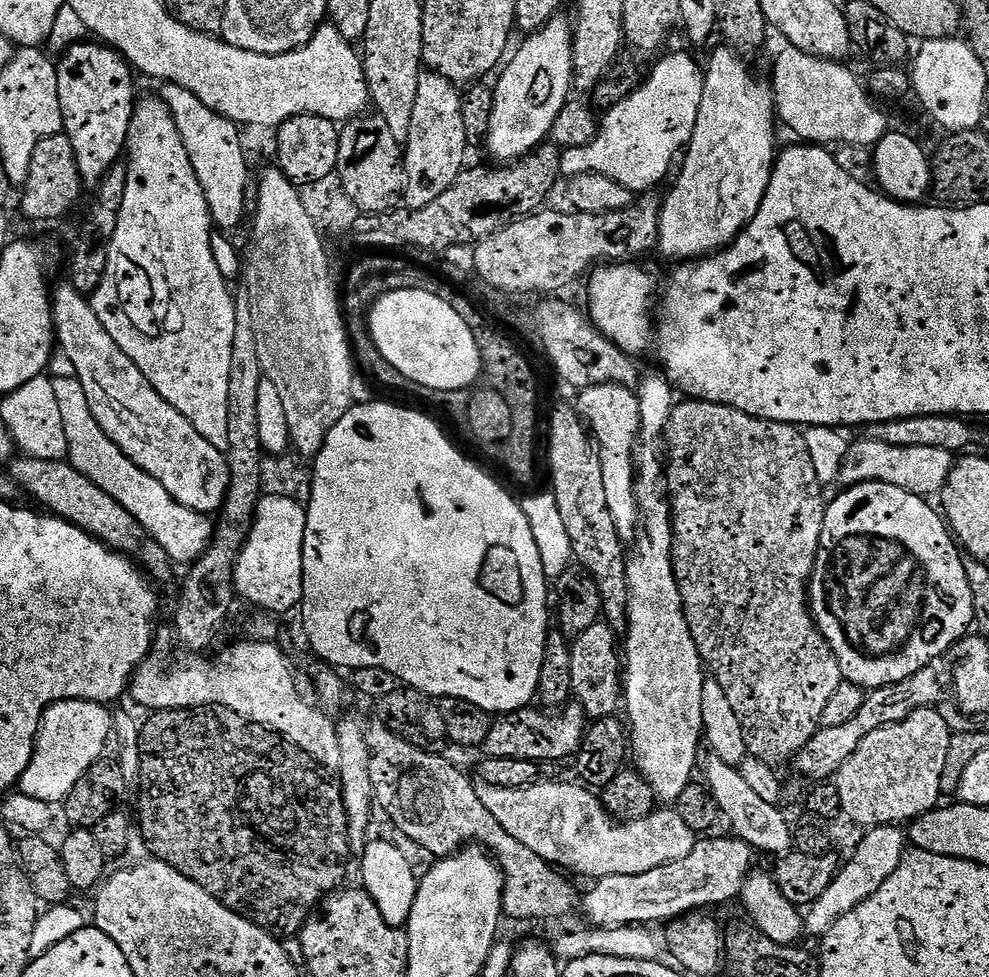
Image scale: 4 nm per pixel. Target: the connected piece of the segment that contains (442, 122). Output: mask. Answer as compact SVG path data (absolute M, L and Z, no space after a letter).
M427 70L421 71L418 78L418 99L414 102L414 114L410 117L410 134L402 146L402 163L404 165L402 200L409 208L430 206L430 202L434 202L434 198L439 198L441 194L446 194L446 190L450 190L450 186L458 178L458 174L466 167L464 151L469 151L470 145L466 134L466 125L462 123L461 95L461 89L446 78L442 78L442 74Z

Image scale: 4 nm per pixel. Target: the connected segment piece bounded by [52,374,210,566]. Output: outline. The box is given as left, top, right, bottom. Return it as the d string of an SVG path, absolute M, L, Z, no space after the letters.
M75 375L60 376L52 384L52 396L56 399L56 412L62 430L66 430L68 443L67 459L94 486L106 490L114 502L118 502L139 522L147 539L158 542L162 550L166 550L168 559L173 565L191 566L203 556L210 543L210 520L205 513L190 510L190 506L182 506L158 478L150 478L146 470L142 470L114 441L98 426L90 406L86 402L86 390L82 390L82 382Z

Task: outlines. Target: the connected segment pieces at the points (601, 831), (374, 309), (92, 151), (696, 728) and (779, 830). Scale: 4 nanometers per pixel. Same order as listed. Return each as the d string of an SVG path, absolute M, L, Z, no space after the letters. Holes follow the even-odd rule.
M539 780L529 787L514 790L480 781L475 785L482 806L522 846L529 847L553 867L589 880L614 874L630 877L658 870L658 866L686 858L698 839L698 834L690 830L674 810L657 810L644 819L616 821L604 808L599 795L578 782Z
M393 287L391 291L371 305L366 317L368 335L380 351L380 357L394 366L394 370L398 370L405 381L413 380L414 383L429 388L433 394L471 389L477 383L475 380L482 376L482 365L476 339L470 326L466 326L462 314L458 314L458 310L454 310L454 306L450 306L450 302L446 302L438 292L397 287Z
M81 42L72 44L59 57L56 70L63 135L68 136L70 146L74 146L81 181L95 186L126 152L128 131L138 99L132 85L133 65L103 42Z
M645 375L638 385L638 395L640 398L640 438L636 446L636 497L638 498L638 506L640 507L640 518L642 521L642 535L635 541L634 547L631 549L628 556L628 626L626 635L628 638L622 642L622 708L626 715L626 724L630 729L630 760L635 771L644 776L650 786L654 790L657 801L675 802L678 794L682 794L682 790L686 790L688 784L693 783L694 776L692 771L697 771L698 761L701 759L700 748L702 752L702 737L704 735L704 723L702 722L702 686L706 679L706 669L698 654L698 648L694 642L694 638L690 634L690 626L686 622L686 614L684 613L684 603L682 602L682 594L678 590L678 582L674 578L674 570L672 569L672 505L666 495L666 460L662 455L662 441L664 438L664 427L668 424L668 419L674 407L674 389L663 375L656 376Z
M709 755L703 761L702 772L704 768L703 783L716 800L716 805L720 807L720 815L733 828L735 839L746 842L757 853L776 852L783 854L793 851L793 825L788 825L788 820L779 811L777 805L771 805L761 799L749 787L746 779L740 773L739 767L722 762L722 758ZM708 759L708 761L706 761Z

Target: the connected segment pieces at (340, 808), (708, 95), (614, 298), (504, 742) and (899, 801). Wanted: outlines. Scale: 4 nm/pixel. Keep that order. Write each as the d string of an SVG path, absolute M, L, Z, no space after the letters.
M206 704L202 708L162 708L151 713L140 736L138 832L155 859L174 866L174 870L190 878L190 882L198 882L198 886L202 886L206 894L214 894L214 898L218 898L222 906L234 910L234 914L254 922L277 938L292 938L303 928L316 905L345 883L343 880L348 876L348 856L353 855L352 848L348 845L348 819L344 799L339 787L333 781L331 784L324 776L327 776L325 769L314 758L310 758L306 750L286 746L283 736L242 718L242 714L234 714L234 710L226 706Z
M720 46L709 58L708 64L706 63L702 106L698 106L698 122L683 153L676 188L669 190L668 197L663 197L660 206L658 252L659 255L676 260L675 262L695 262L727 248L736 235L751 222L754 214L758 214L762 198L766 198L766 190L770 186L778 155L776 98L773 89L769 85L767 88L762 81L755 80L744 64L747 63L727 46Z
M612 262L597 267L591 273L592 281L588 284L588 296L592 299L592 323L605 338L613 340L633 358L640 358L652 344L652 295L656 292L651 274L640 266L636 262Z
M575 702L565 704L562 710L541 710L529 706L516 712L505 712L493 719L482 752L490 758L522 758L537 762L564 760L567 756L569 759L575 757L576 751L582 746L589 723L582 706Z
M935 707L919 708L910 718L902 718L902 722L866 734L862 746L846 758L836 773L834 782L842 798L842 813L861 824L861 829L881 828L883 824L904 826L917 816L933 812L941 803L942 769L953 729L936 711Z

